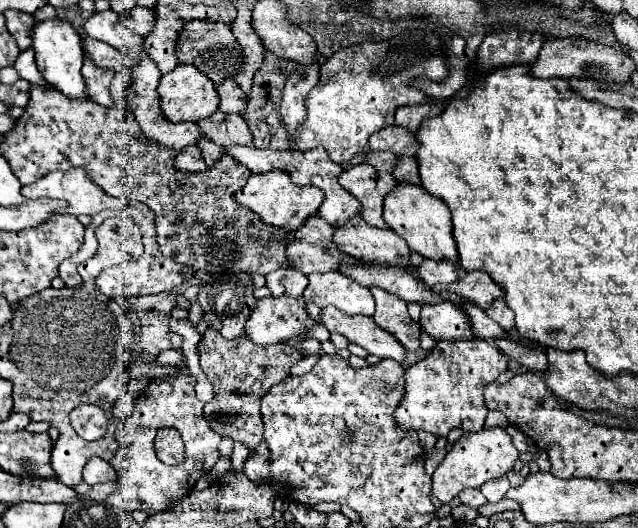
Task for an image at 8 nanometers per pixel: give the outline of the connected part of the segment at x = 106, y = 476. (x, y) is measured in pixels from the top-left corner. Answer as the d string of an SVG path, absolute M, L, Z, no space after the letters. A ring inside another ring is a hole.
M100 457L88 459L88 463L84 467L84 483L96 485L96 483L106 483L106 481L114 481L114 479L118 479L118 475L108 461L104 461Z

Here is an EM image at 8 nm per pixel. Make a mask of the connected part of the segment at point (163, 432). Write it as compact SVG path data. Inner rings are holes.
M160 429L156 435L156 453L167 465L177 465L185 459L184 441L176 429Z

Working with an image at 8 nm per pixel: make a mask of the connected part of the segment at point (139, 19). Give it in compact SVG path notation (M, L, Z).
M134 7L128 13L120 15L120 19L130 31L134 31L136 35L142 35L142 37L146 37L148 31L152 31L154 23L156 23L154 11L146 9L146 7Z

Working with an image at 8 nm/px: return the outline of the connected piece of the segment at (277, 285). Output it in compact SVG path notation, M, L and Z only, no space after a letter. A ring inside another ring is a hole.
M288 267L272 271L266 277L266 287L272 291L274 297L282 297L282 295L302 297L306 285L308 285L308 277L296 269L288 269Z

